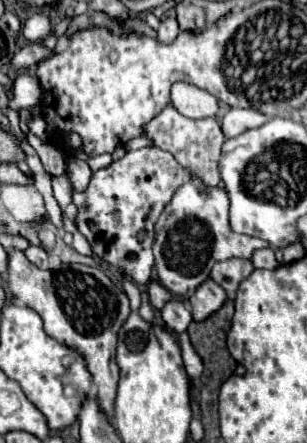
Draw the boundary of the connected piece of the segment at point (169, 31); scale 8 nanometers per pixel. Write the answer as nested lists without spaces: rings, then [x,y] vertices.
[[[165,18],[165,20],[161,20],[161,26],[157,30],[157,40],[163,42],[163,44],[171,44],[177,38],[179,32],[181,30],[179,30],[177,20],[175,18]]]

